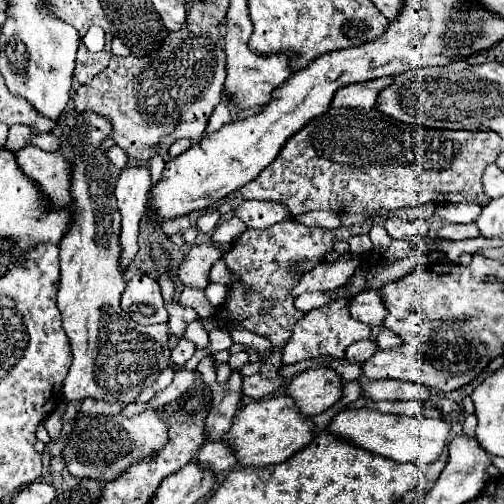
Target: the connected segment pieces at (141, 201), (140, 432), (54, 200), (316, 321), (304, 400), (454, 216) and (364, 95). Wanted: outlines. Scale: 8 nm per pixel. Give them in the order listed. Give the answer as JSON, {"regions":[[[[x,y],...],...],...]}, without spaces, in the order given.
{"regions":[[[[127,167],[117,179],[115,197],[117,197],[119,213],[121,213],[121,235],[119,235],[121,269],[127,269],[129,263],[137,255],[139,219],[147,211],[149,189],[151,189],[151,181],[149,181],[147,167]]],[[[145,409],[135,417],[113,415],[83,415],[73,423],[73,431],[61,451],[67,469],[77,479],[99,479],[101,483],[113,481],[131,463],[151,457],[167,443],[167,425],[159,417],[157,409]]],[[[23,147],[15,157],[23,175],[41,187],[43,195],[47,195],[47,207],[65,209],[71,203],[69,163],[65,157],[39,147]]],[[[339,299],[339,301],[331,301],[319,309],[313,309],[309,313],[303,315],[303,319],[299,319],[299,323],[295,323],[293,327],[293,335],[287,341],[287,345],[281,351],[281,363],[283,365],[291,365],[291,363],[299,363],[299,361],[307,361],[307,359],[343,359],[345,357],[345,349],[361,339],[369,339],[371,335],[371,327],[365,323],[355,321],[349,315],[347,309],[347,299]]],[[[315,367],[293,377],[285,387],[285,395],[291,397],[303,415],[317,415],[335,405],[341,399],[341,379],[333,369]]],[[[445,203],[437,207],[437,215],[447,223],[471,223],[479,217],[479,211],[481,205],[475,203],[457,203],[457,205]]],[[[381,77],[375,81],[365,83],[353,83],[343,89],[339,89],[333,97],[331,107],[347,107],[347,109],[369,109],[375,105],[375,99],[383,87],[387,87],[393,81],[393,77]]]]}

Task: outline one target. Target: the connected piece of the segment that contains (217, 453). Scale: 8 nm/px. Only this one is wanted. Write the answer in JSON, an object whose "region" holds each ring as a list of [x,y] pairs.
{"region":[[[209,441],[205,443],[197,453],[197,463],[201,463],[203,469],[209,469],[213,473],[221,473],[225,469],[235,467],[235,455],[223,441]]]}

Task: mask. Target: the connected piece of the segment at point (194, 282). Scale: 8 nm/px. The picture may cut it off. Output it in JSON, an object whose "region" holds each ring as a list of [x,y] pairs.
{"region":[[[203,243],[203,245],[193,245],[191,251],[187,253],[187,257],[183,259],[181,267],[179,267],[179,279],[183,285],[187,287],[199,287],[205,289],[209,283],[209,271],[211,265],[223,257],[223,249],[215,247],[211,243]]]}

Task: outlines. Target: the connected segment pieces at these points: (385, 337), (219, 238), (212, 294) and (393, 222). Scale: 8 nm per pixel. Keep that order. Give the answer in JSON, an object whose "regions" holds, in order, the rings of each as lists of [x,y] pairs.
{"regions":[[[[381,327],[379,329],[379,333],[377,333],[377,345],[379,345],[379,349],[395,349],[395,347],[399,347],[401,345],[401,339],[399,337],[395,337],[393,335],[393,331],[391,329],[387,329],[387,327]]],[[[231,217],[229,221],[221,223],[221,225],[213,231],[211,243],[219,243],[219,245],[221,245],[221,243],[233,243],[235,237],[239,237],[245,229],[247,229],[247,227],[245,227],[243,221],[239,221],[237,217]]],[[[209,283],[209,287],[205,289],[205,295],[207,295],[207,299],[211,301],[211,305],[221,307],[221,305],[223,305],[223,299],[227,299],[227,291],[229,291],[229,287],[225,287],[225,285]]],[[[385,217],[383,219],[385,229],[393,239],[405,239],[411,235],[427,235],[429,233],[429,223],[425,219],[415,219],[415,221],[401,221],[395,217]]]]}

